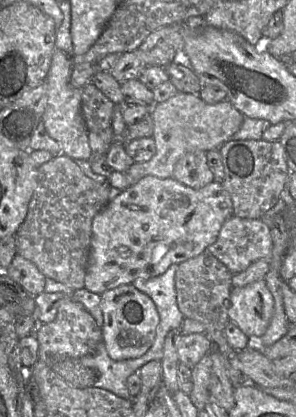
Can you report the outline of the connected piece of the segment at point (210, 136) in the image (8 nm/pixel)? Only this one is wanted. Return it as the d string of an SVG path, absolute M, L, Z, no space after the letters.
M182 92L164 102L155 103L150 108L150 114L153 119L152 138L156 144L156 152L149 161L135 162L129 167L126 175L131 184L149 175L162 179L172 178L178 160L190 152L218 149L232 139L245 117L228 99L208 104L198 94Z

